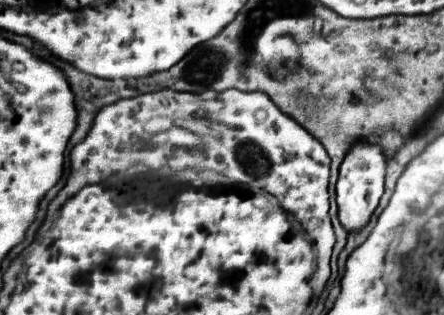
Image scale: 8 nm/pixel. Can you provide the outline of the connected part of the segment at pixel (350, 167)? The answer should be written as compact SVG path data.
M363 142L355 144L345 156L339 170L339 180L337 180L337 206L339 206L339 220L349 234L359 232L369 224L369 218L383 194L385 166L387 166L385 156L373 144L363 144Z

